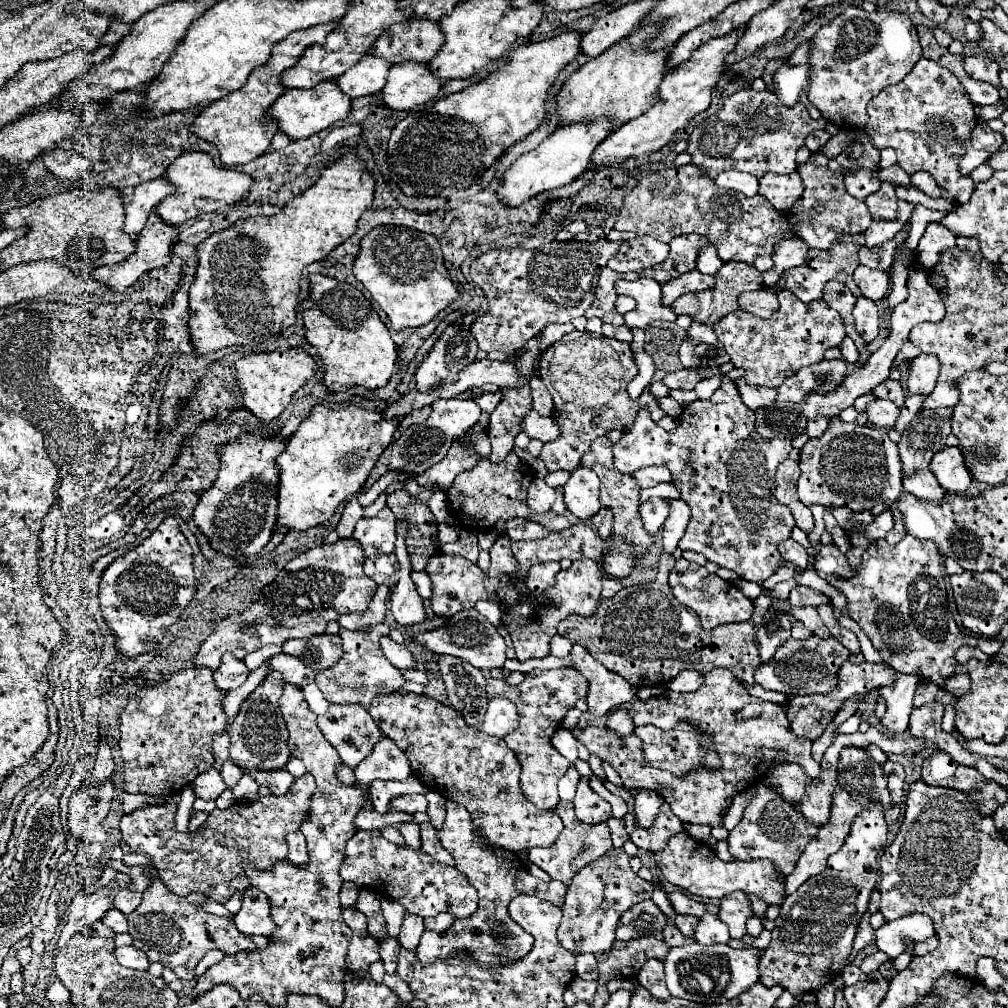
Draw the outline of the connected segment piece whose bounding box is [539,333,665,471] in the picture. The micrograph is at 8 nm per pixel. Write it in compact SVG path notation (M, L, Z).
M581 333L577 339L563 337L561 341L549 345L541 355L539 371L555 403L553 419L561 427L561 439L545 443L541 449L541 459L549 471L575 471L581 465L585 451L589 451L593 439L605 435L611 429L621 433L629 431L637 411L643 407L649 411L655 423L665 416L665 412L657 407L657 399L649 391L643 391L637 401L629 399L627 383L637 375L633 355L635 353L629 343L593 333Z

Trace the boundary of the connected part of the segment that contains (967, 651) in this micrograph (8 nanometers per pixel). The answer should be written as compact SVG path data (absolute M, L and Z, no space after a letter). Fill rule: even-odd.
M961 647L961 651L957 651L957 661L961 665L967 665L967 661L971 657L977 657L977 659L985 659L985 655L977 649L977 647Z

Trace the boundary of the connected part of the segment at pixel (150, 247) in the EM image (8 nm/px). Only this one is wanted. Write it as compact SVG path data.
M155 211L149 213L149 219L143 227L143 231L137 235L137 251L133 255L129 255L129 259L123 259L121 263L113 263L109 267L99 267L99 269L93 269L93 271L83 271L83 275L89 275L89 279L97 279L97 281L105 281L105 285L113 291L125 291L127 287L131 287L143 273L151 271L151 269L161 269L165 267L173 255L173 245L175 245L175 239L179 235L179 229L165 223Z

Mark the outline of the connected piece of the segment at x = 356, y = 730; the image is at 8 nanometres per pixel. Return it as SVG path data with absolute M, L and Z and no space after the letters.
M333 705L331 711L341 711L341 715L321 715L317 717L317 725L323 737L337 749L341 761L357 767L383 733L365 707Z

